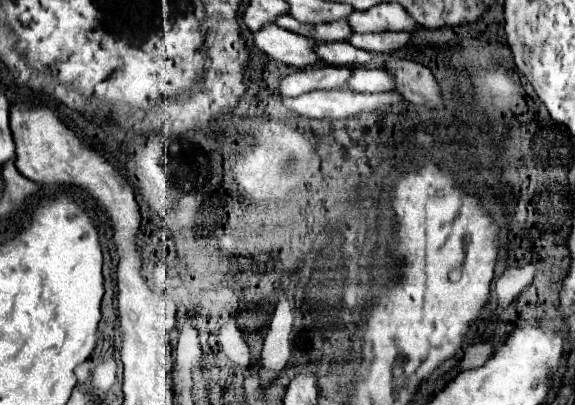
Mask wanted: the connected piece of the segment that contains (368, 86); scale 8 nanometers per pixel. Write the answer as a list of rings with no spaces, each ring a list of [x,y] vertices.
[[[356,68],[348,86],[356,92],[390,92],[394,90],[394,76],[384,70]]]

